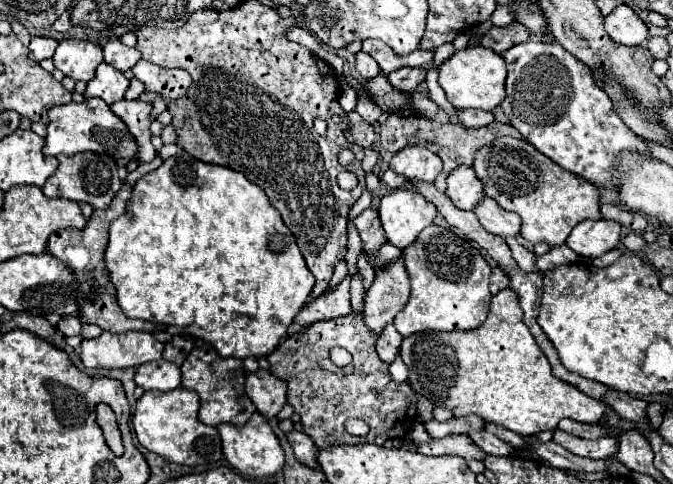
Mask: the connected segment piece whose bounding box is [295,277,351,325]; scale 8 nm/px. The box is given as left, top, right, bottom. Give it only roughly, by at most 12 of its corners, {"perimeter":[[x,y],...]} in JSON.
{"perimeter":[[349,283],[311,299],[295,317],[311,325],[321,317],[341,317],[351,311]]}

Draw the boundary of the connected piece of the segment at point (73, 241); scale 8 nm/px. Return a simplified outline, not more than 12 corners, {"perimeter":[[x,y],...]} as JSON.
{"perimeter":[[125,185],[85,229],[53,233],[47,253],[71,267],[79,319],[105,331],[157,331],[117,305],[105,265],[109,223],[125,213]]}

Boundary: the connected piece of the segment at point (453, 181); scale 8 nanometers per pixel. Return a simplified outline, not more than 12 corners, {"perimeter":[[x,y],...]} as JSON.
{"perimeter":[[471,167],[447,177],[447,195],[459,209],[473,211],[485,197]]}

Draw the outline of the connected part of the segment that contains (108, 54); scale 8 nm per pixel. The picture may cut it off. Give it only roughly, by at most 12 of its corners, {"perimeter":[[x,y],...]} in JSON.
{"perimeter":[[119,37],[103,45],[105,63],[119,71],[131,69],[141,53]]}

